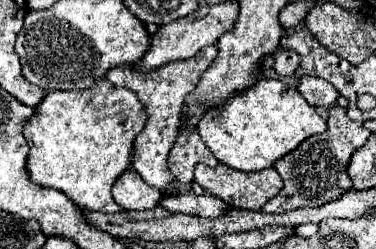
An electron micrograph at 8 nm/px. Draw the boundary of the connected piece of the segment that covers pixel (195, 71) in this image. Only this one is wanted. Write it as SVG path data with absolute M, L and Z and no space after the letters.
M207 46L203 48L195 58L189 58L185 62L169 62L155 72L137 72L131 66L117 66L107 72L107 80L115 86L123 86L133 90L139 96L139 102L147 110L147 124L143 132L135 138L133 142L133 160L131 168L141 174L141 178L149 184L155 186L159 192L167 194L169 186L175 182L167 168L167 156L169 150L173 148L177 134L179 134L179 124L181 124L181 112L185 104L185 96L195 90L197 82L201 80L201 74L209 68L209 64L217 56L217 46Z

